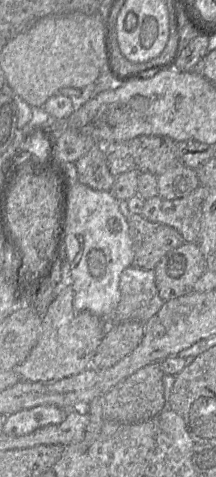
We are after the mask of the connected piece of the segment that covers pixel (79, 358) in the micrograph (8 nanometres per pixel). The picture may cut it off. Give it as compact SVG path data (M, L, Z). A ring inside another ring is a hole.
M72 285L63 288L42 315L40 334L36 345L24 362L17 366L21 380L53 381L77 373L90 366L105 332L108 322L87 310L77 311L73 307L74 290Z

